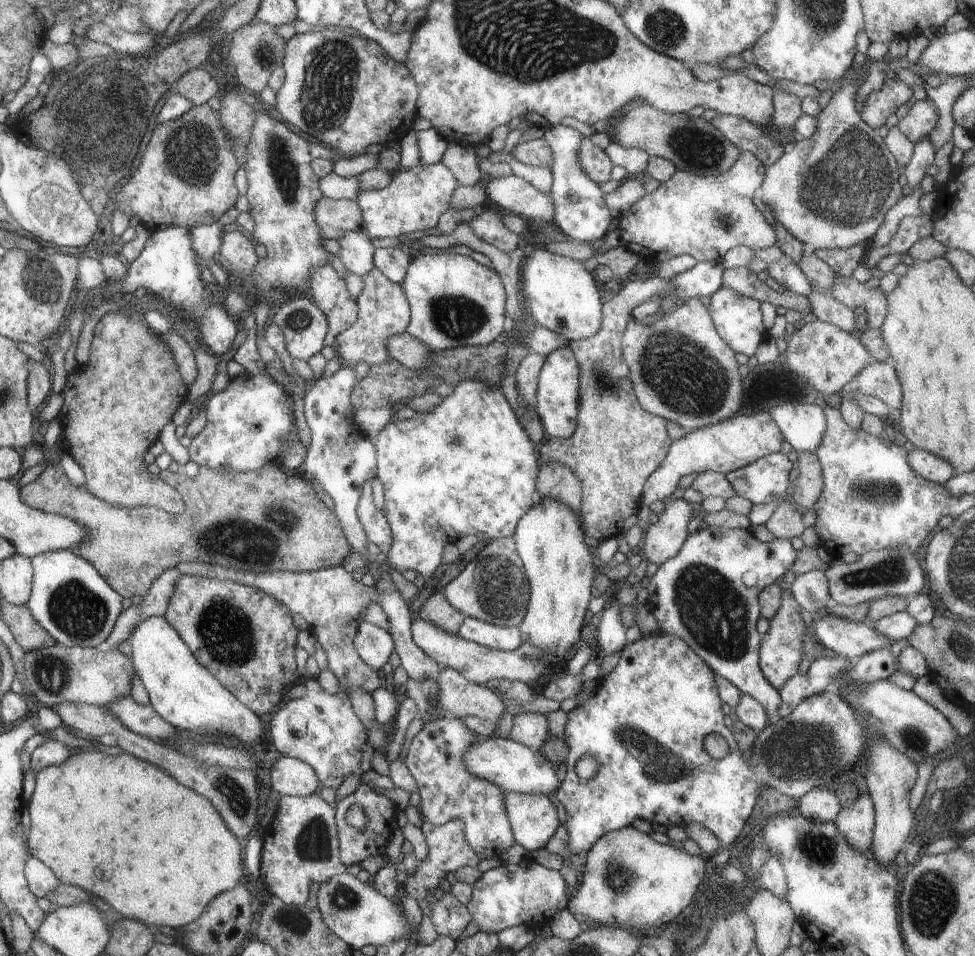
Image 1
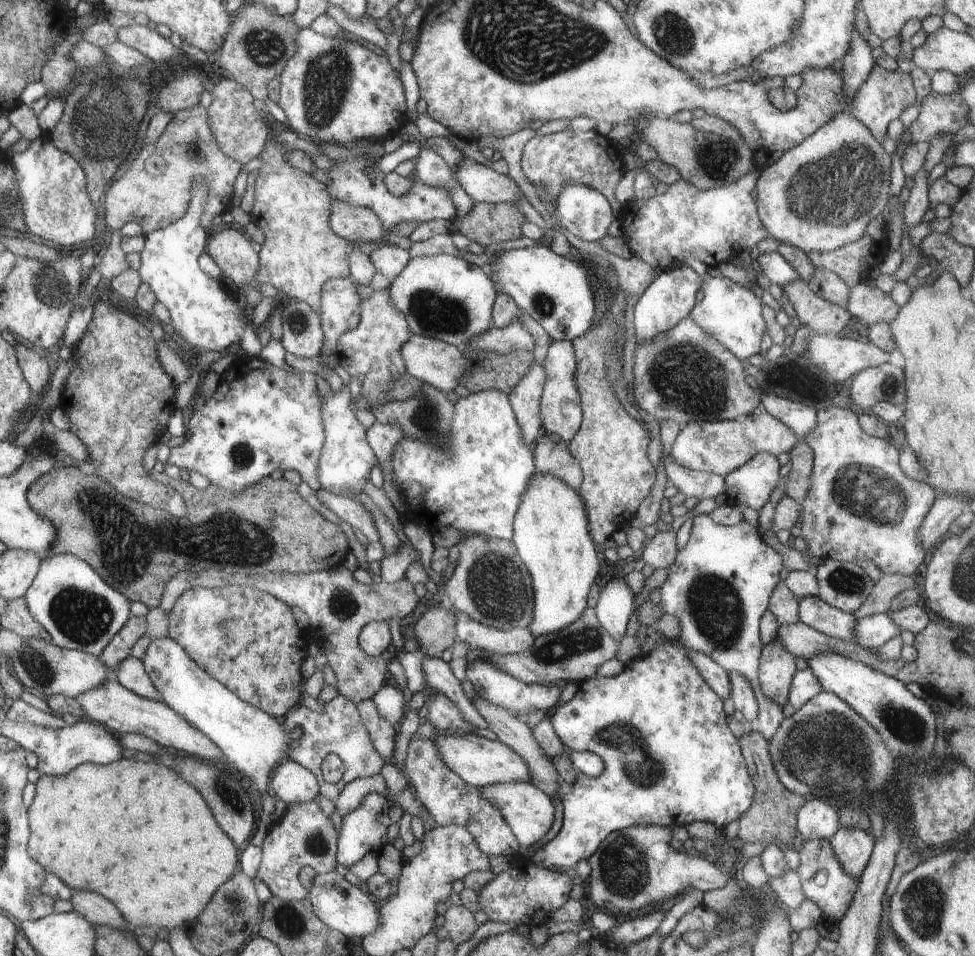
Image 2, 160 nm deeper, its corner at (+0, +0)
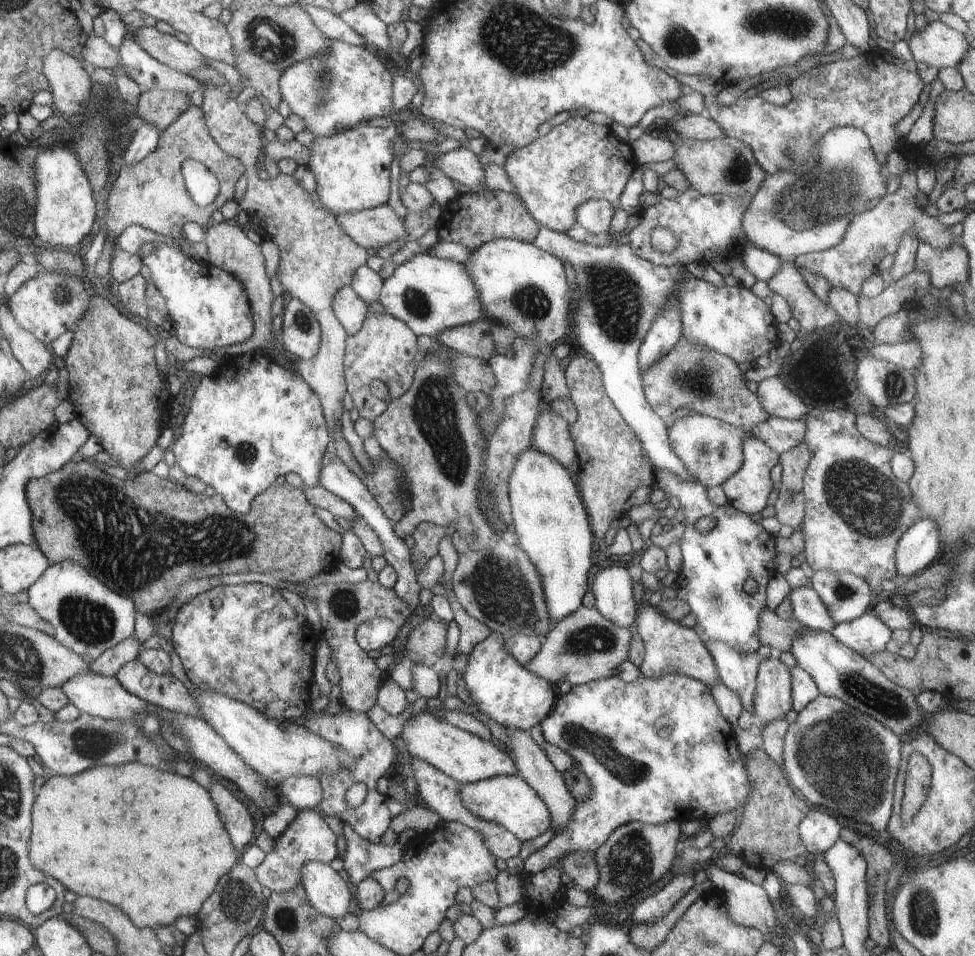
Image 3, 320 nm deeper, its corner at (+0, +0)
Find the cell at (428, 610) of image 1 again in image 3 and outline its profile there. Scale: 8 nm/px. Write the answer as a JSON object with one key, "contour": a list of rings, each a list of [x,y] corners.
{"contour":[[[433,615],[410,631],[402,653],[407,663],[418,663],[432,669],[442,658],[444,646],[446,646],[446,624]]]}

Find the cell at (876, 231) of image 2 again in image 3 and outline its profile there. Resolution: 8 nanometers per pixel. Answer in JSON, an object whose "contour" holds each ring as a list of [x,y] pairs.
{"contour":[[[909,160],[908,168],[901,174],[898,190],[886,195],[874,208],[854,216],[838,244],[820,252],[797,256],[793,263],[798,269],[804,269],[824,277],[832,287],[846,289],[858,296],[862,283],[872,274],[879,273],[881,260],[885,256],[895,254],[906,233],[915,233],[915,237],[919,241],[940,250],[947,249],[957,242],[955,234],[949,226],[943,225],[937,217],[929,216],[917,205],[916,194],[918,192],[915,170],[918,168],[919,164]]]}

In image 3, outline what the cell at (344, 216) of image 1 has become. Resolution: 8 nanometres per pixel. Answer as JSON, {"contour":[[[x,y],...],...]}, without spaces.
{"contour":[[[390,205],[342,213],[336,219],[355,242],[371,253],[395,240],[411,239],[404,227],[404,218]]]}

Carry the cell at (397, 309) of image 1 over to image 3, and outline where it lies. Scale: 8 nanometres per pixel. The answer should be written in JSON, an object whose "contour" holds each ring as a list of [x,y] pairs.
{"contour":[[[370,310],[362,328],[353,335],[348,335],[348,347],[345,352],[345,379],[354,408],[362,419],[373,421],[386,409],[385,400],[372,393],[372,380],[380,380],[388,387],[391,398],[398,398],[413,386],[416,379],[420,352],[416,346],[417,333],[404,321],[388,314],[377,314]]]}

